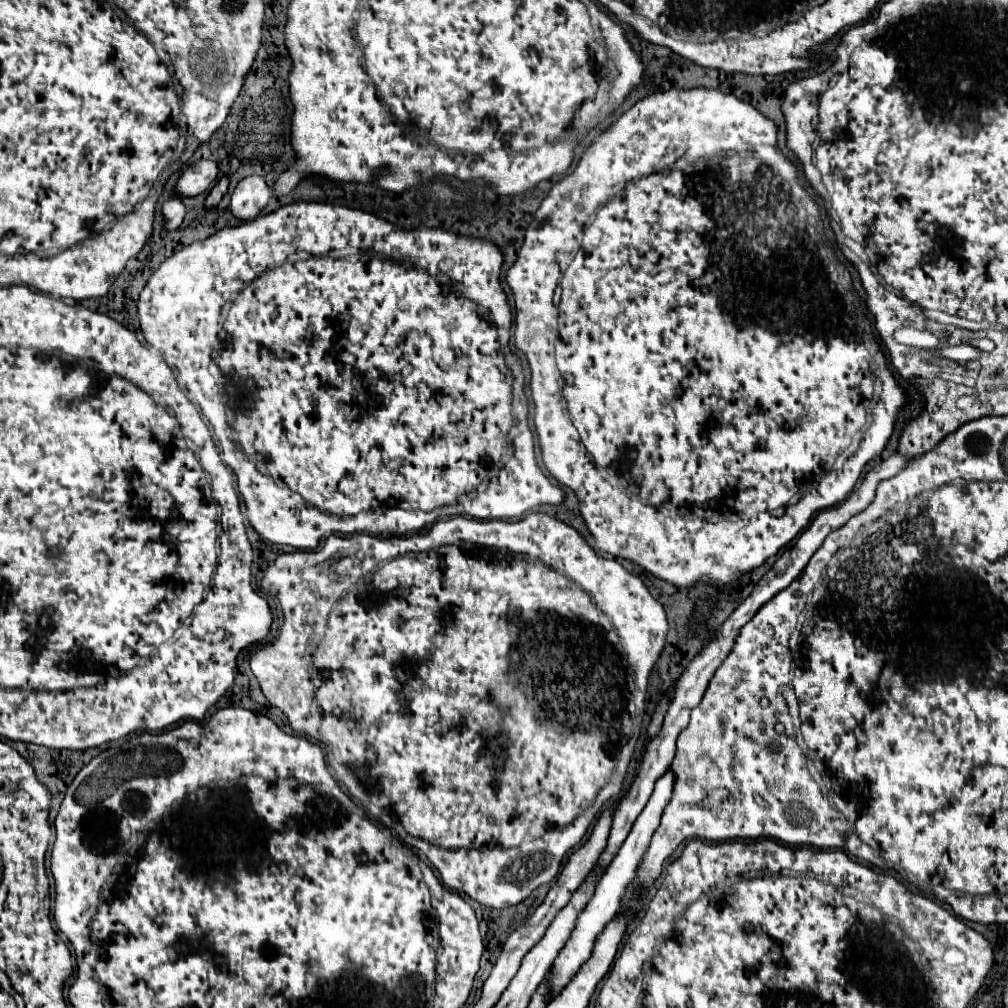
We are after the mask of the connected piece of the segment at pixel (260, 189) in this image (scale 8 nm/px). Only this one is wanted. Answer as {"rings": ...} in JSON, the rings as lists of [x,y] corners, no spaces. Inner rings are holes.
{"rings":[[[246,177],[242,179],[230,199],[230,213],[240,221],[252,221],[270,201],[272,191],[262,177]]]}

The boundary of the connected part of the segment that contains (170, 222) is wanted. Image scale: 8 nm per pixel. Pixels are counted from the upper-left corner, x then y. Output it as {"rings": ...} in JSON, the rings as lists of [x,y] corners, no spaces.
{"rings":[[[168,199],[164,201],[162,205],[162,217],[164,217],[164,229],[166,231],[174,231],[182,225],[182,219],[184,219],[184,213],[186,213],[186,207],[180,199]]]}

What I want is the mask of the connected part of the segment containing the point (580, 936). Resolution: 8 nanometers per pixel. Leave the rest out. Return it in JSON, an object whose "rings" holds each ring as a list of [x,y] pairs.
{"rings":[[[672,769],[666,771],[664,777],[660,777],[660,781],[656,781],[656,787],[654,787],[654,793],[648,801],[648,805],[644,807],[644,811],[640,813],[640,817],[636,819],[630,835],[626,837],[626,841],[622,843],[620,851],[616,853],[616,857],[612,859],[612,863],[608,865],[606,873],[602,875],[592,899],[588,901],[588,905],[582,909],[582,913],[578,915],[578,921],[572,929],[572,935],[568,937],[566,945],[560,949],[558,957],[554,959],[552,967],[550,967],[550,977],[548,977],[548,985],[550,985],[550,991],[552,995],[548,995],[548,1001],[552,1001],[556,995],[560,995],[560,991],[572,981],[572,977],[580,971],[580,967],[584,965],[584,961],[588,961],[588,957],[592,955],[592,947],[596,943],[596,937],[600,935],[600,931],[606,927],[606,923],[610,923],[610,919],[616,915],[618,911],[618,905],[620,905],[620,897],[624,893],[624,889],[630,885],[630,881],[634,879],[636,875],[636,869],[640,865],[640,859],[644,857],[646,849],[648,849],[648,843],[650,843],[650,837],[652,833],[656,831],[658,823],[660,823],[660,817],[662,817],[662,811],[668,803],[668,799],[672,797],[672,781],[674,781],[674,773]]]}

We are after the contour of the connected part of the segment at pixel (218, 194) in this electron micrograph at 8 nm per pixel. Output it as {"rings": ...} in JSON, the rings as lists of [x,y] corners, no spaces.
{"rings":[[[222,175],[220,181],[216,181],[216,185],[210,189],[210,193],[206,197],[206,209],[214,209],[220,203],[226,189],[228,189],[228,175]]]}

